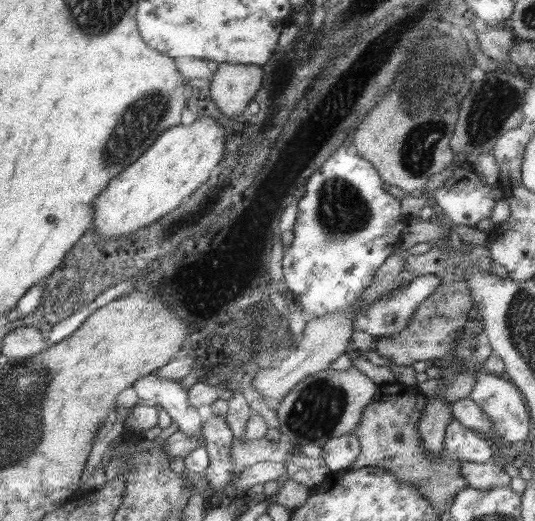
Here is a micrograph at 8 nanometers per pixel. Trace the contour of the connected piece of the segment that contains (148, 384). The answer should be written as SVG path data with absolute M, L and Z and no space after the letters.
M152 373L135 380L131 386L144 403L163 408L172 422L177 424L179 432L189 438L197 438L201 420L196 407L189 404L187 389L182 387L180 380L165 380L163 376L159 378Z

